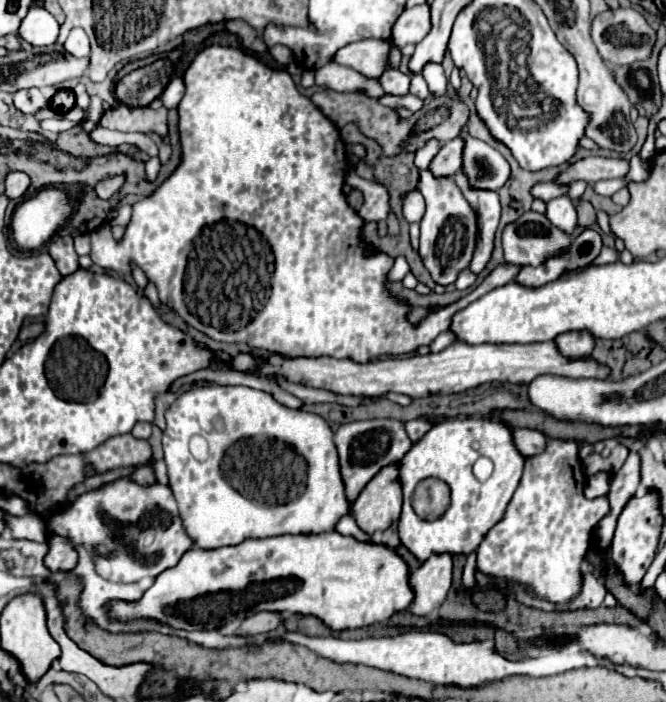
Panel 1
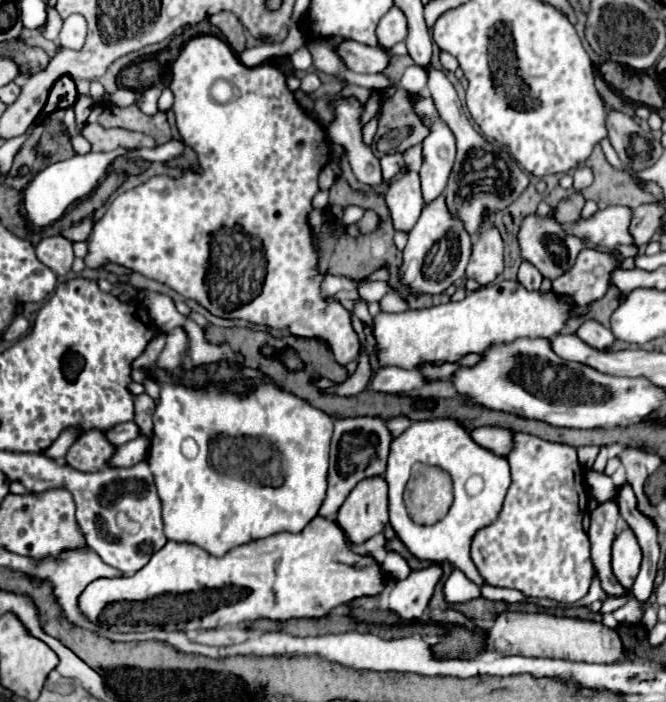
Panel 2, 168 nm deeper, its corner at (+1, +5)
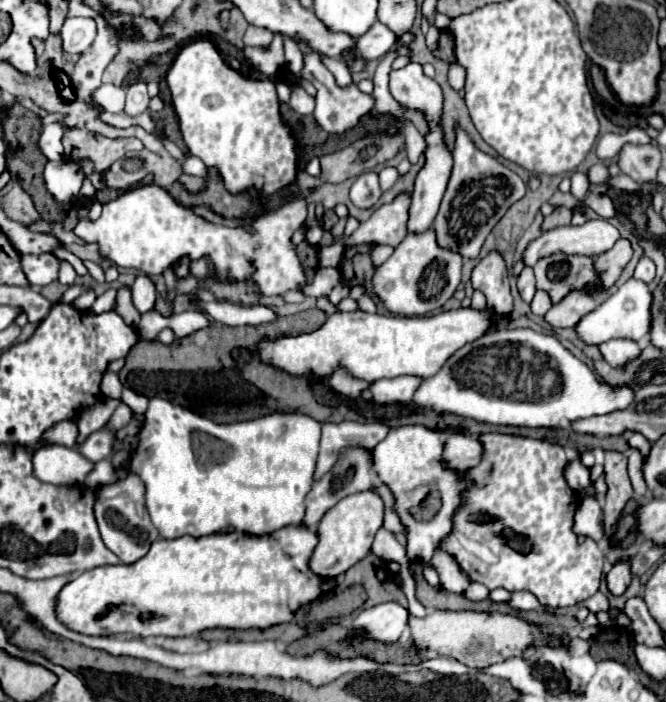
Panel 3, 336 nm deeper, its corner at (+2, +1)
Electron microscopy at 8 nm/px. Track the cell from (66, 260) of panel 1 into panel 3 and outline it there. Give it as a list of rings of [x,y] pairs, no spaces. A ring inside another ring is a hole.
[[[24,254],[20,256],[20,262],[22,272],[26,274],[30,286],[46,286],[58,278],[60,262],[52,254],[40,254],[40,256]]]

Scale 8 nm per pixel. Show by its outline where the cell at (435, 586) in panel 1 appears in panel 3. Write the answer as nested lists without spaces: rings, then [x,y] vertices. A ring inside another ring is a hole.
[[[378,604],[362,610],[352,622],[350,628],[358,634],[364,634],[370,640],[392,644],[408,626],[408,610],[400,604]]]

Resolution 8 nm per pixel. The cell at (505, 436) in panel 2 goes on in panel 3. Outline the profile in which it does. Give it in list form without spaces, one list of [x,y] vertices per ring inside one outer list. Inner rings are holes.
[[[450,432],[448,438],[444,440],[444,450],[442,450],[442,468],[454,470],[454,472],[464,472],[480,462],[482,448],[478,438],[466,436],[460,432]]]

